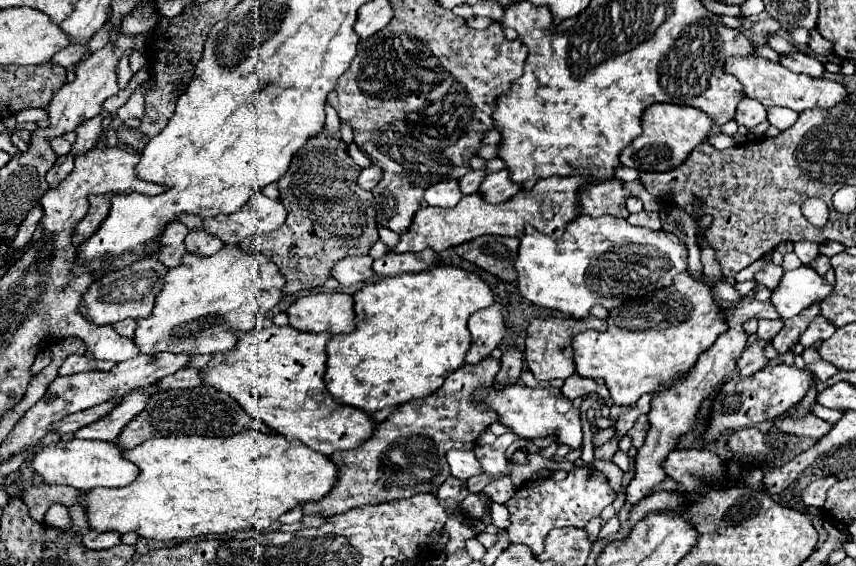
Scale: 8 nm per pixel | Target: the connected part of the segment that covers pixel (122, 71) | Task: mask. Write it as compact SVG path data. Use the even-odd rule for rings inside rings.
M128 49L117 66L117 80L120 90L126 88L133 72L129 67L129 56L134 52L134 49Z

